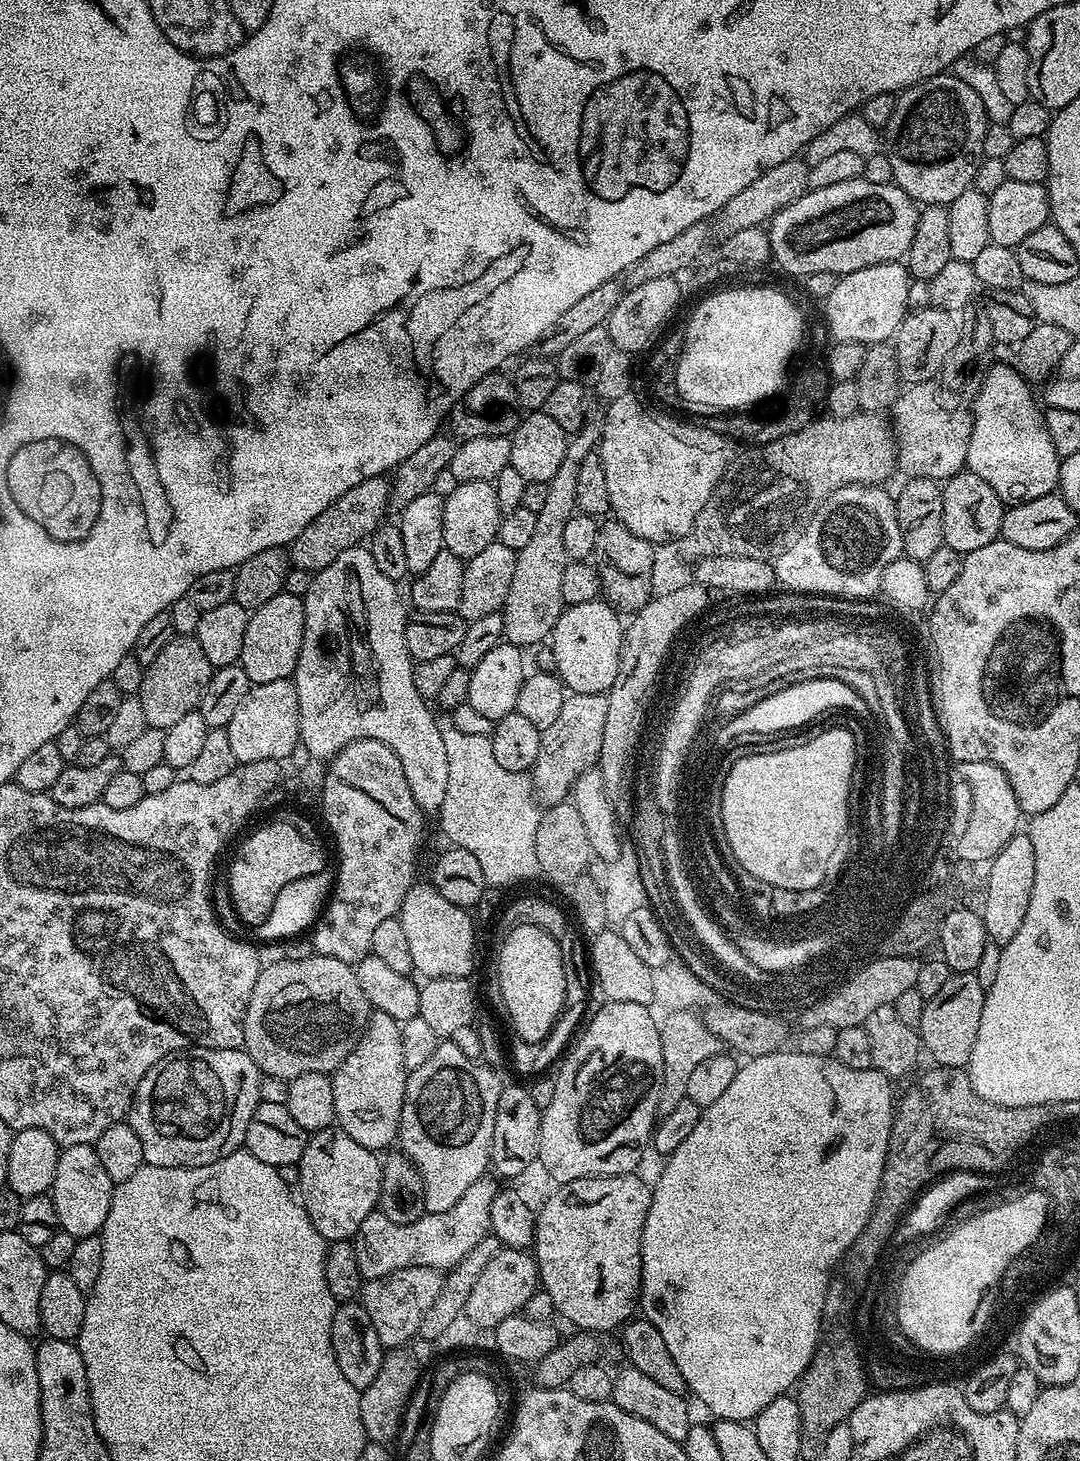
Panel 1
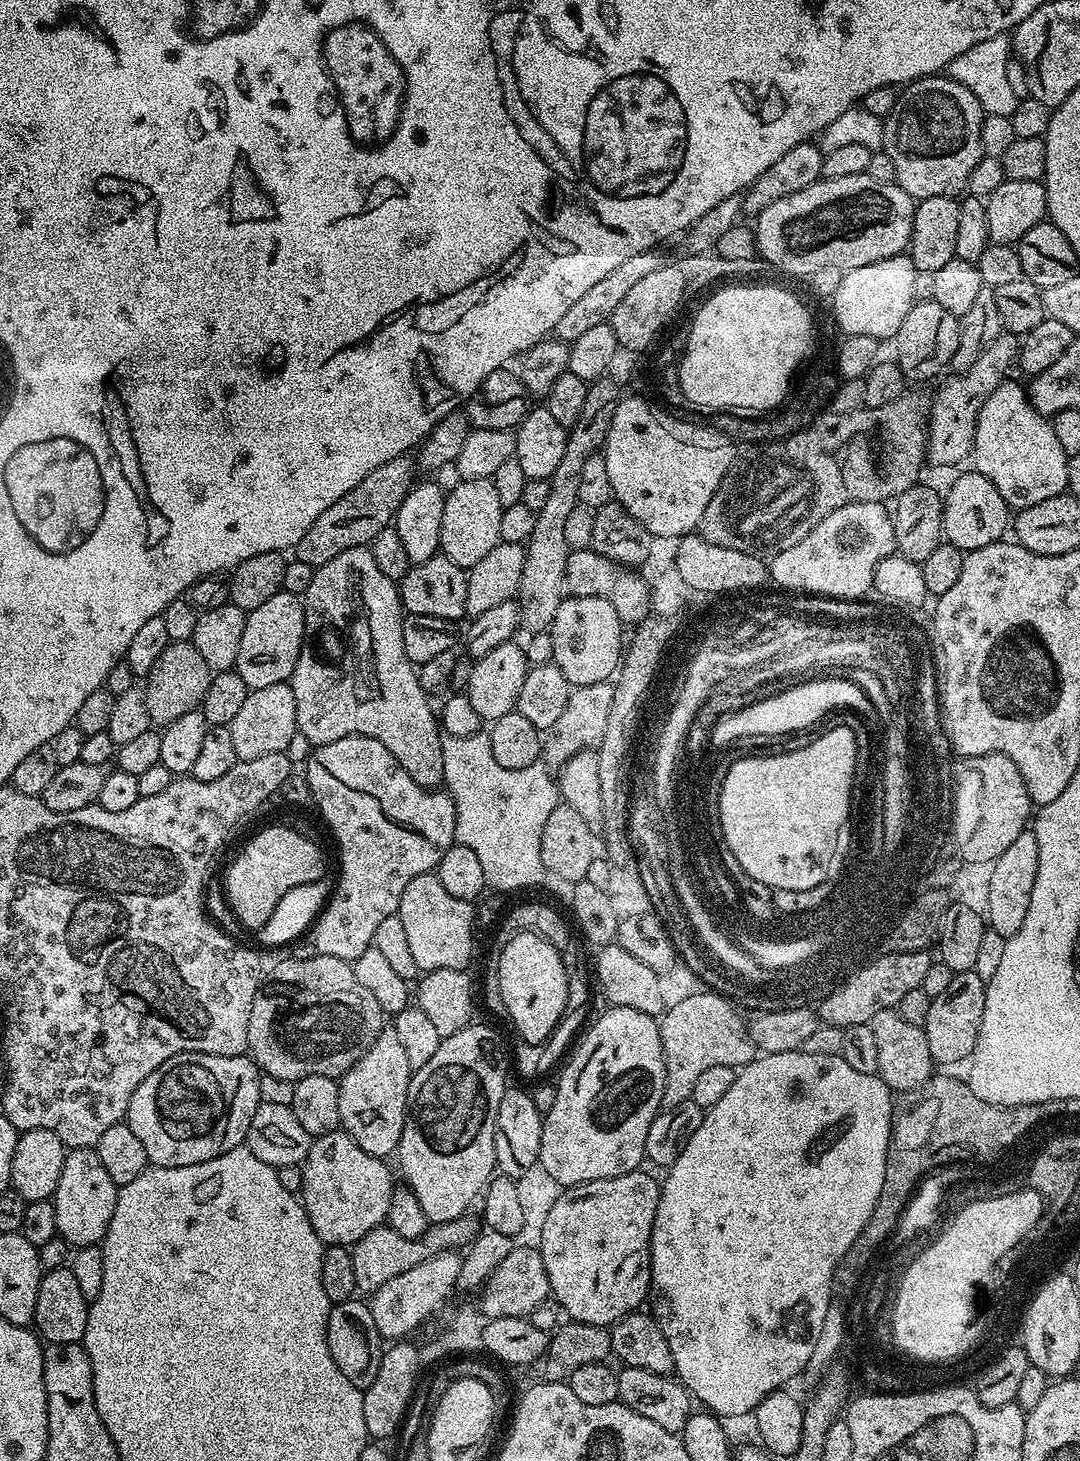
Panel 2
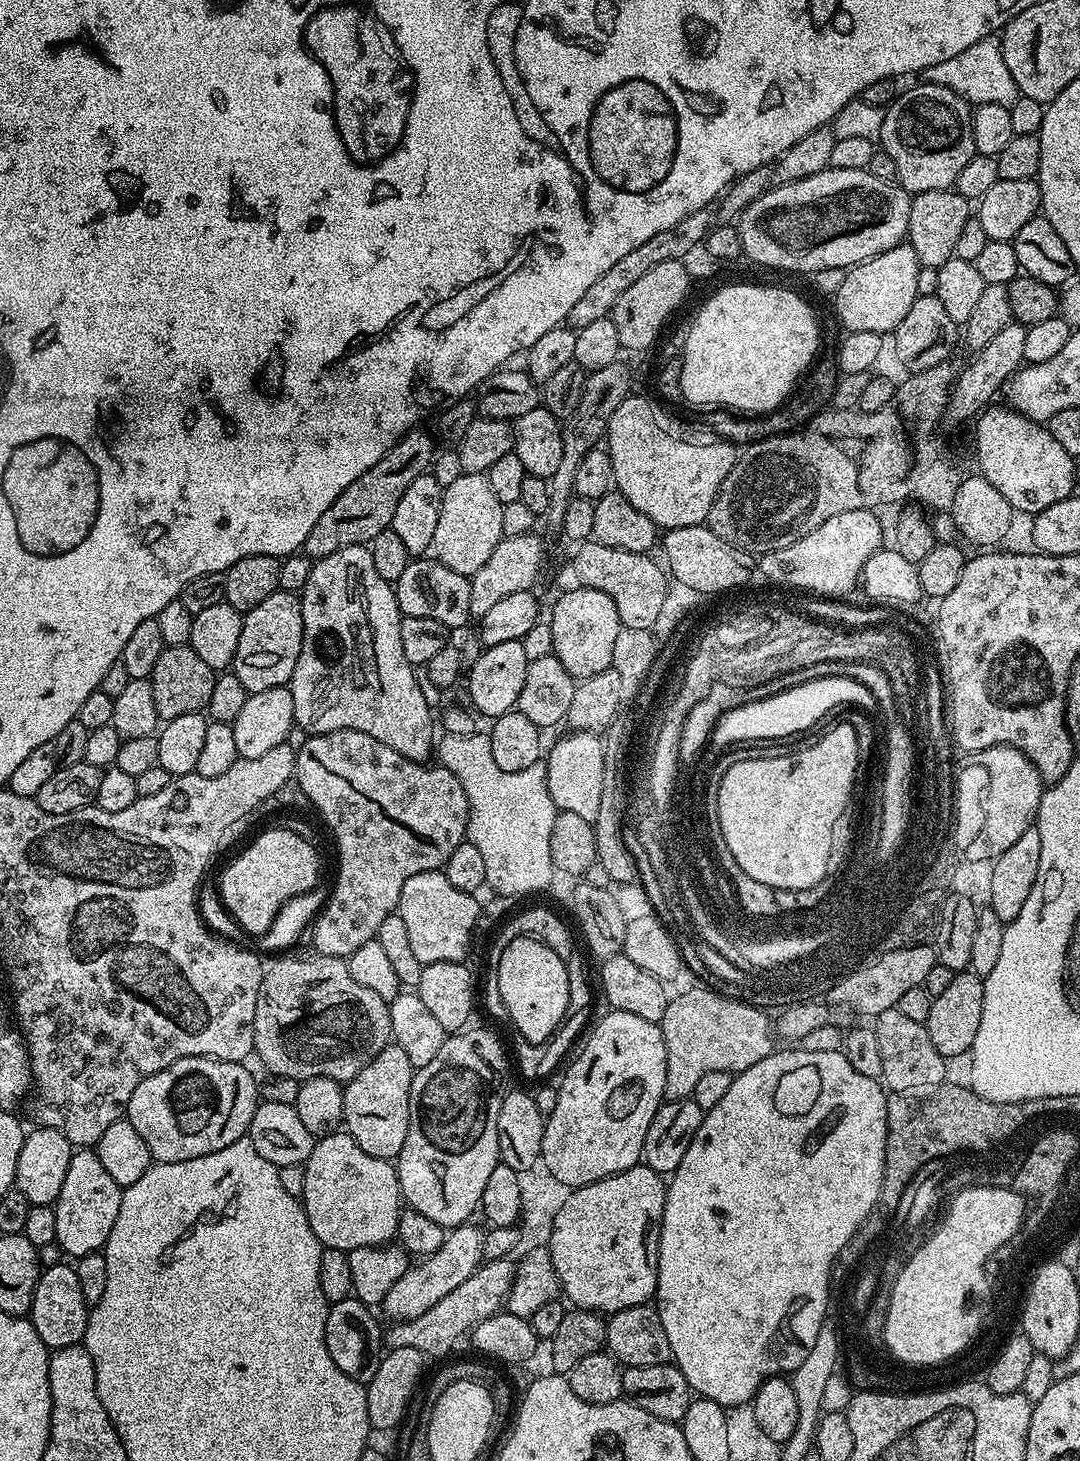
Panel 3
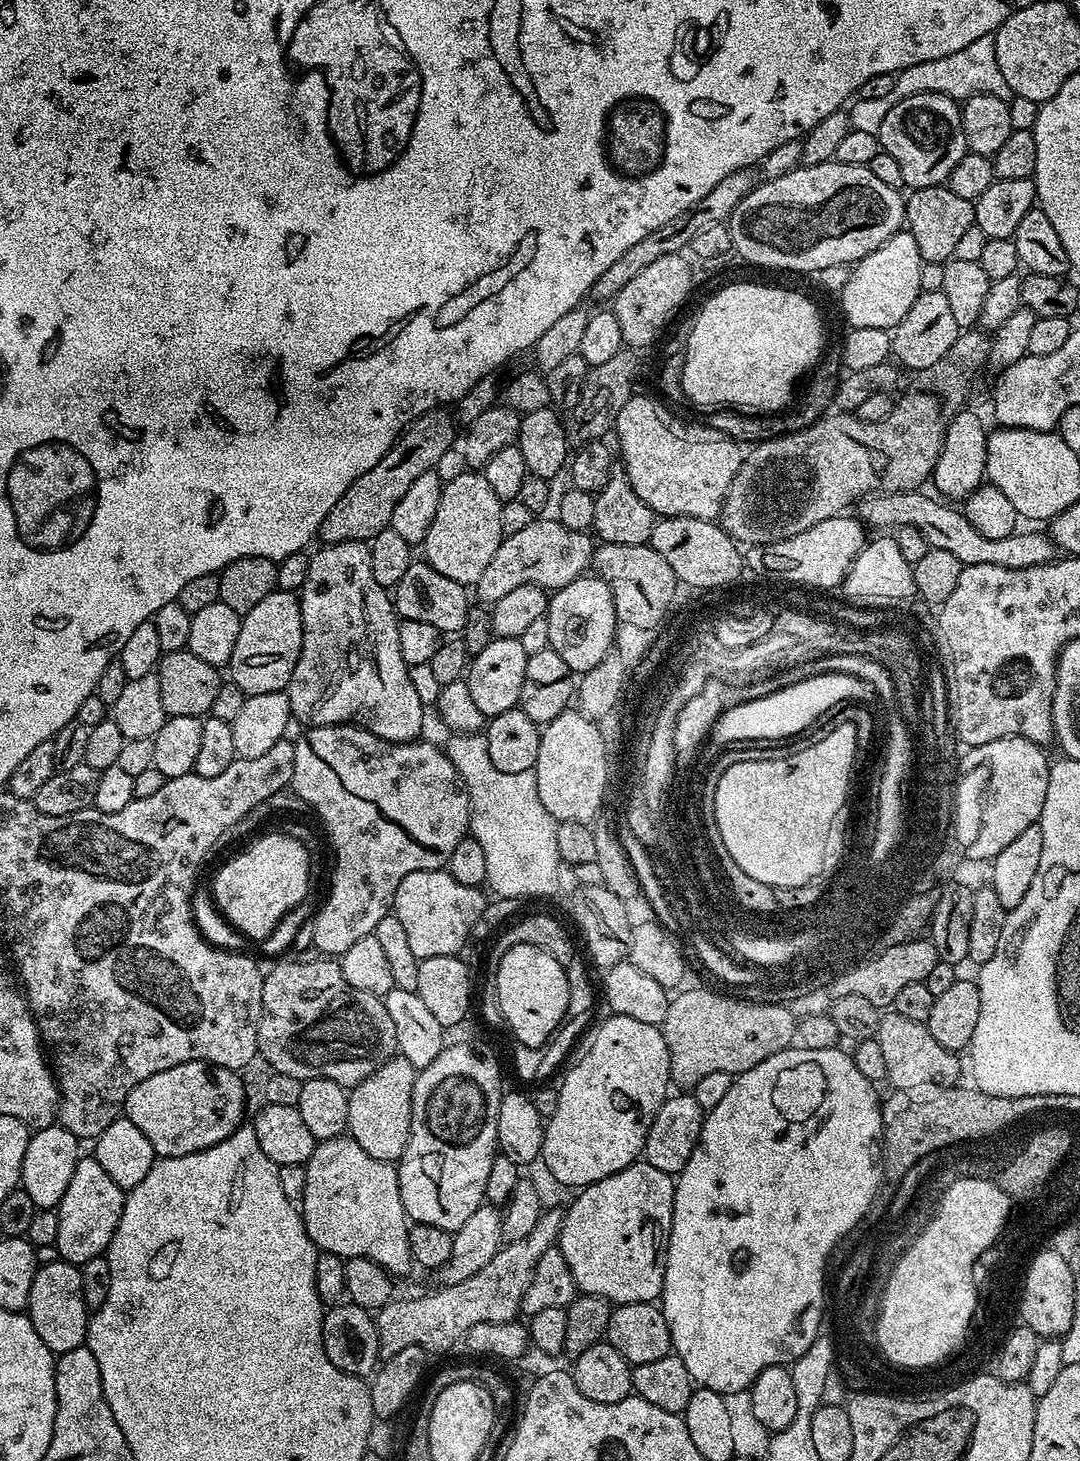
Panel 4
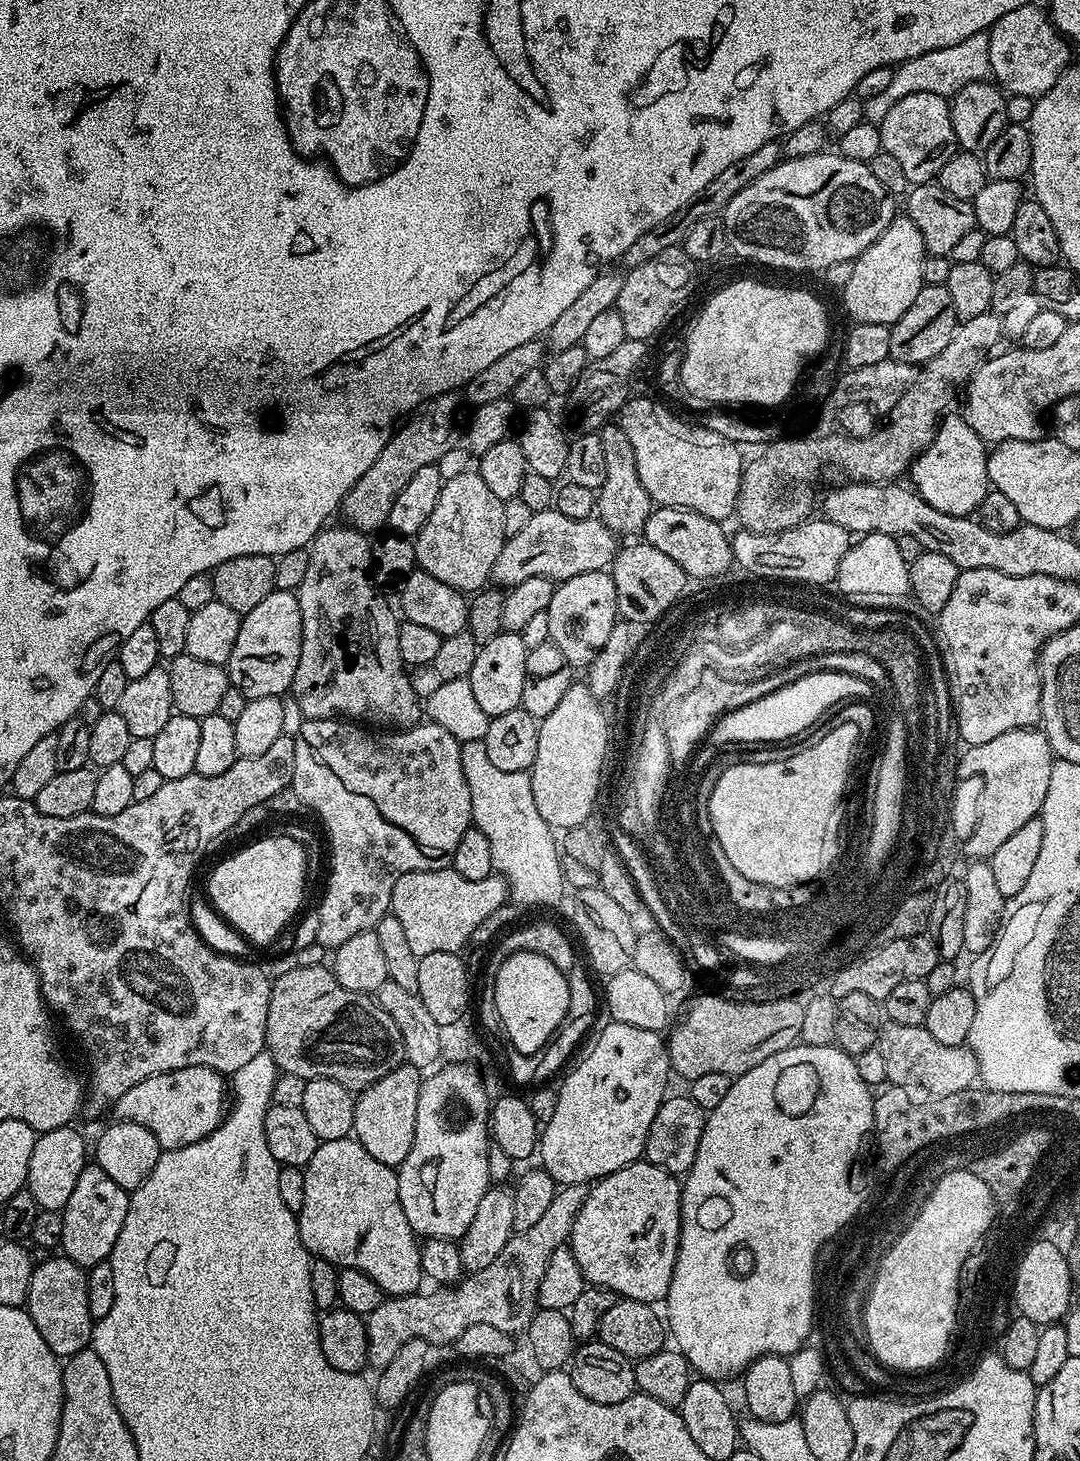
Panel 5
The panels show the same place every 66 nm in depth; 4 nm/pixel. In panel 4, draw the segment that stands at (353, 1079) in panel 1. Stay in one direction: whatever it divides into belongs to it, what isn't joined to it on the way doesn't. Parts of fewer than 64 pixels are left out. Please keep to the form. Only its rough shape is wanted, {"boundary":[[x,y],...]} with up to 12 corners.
{"boundary":[[399,1054],[348,1093],[347,1135],[399,1161],[417,1069]]}

